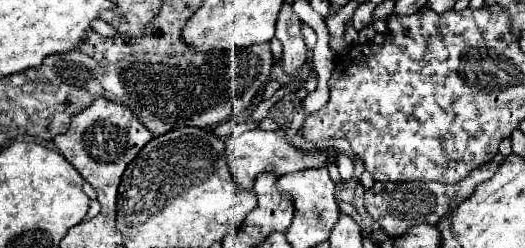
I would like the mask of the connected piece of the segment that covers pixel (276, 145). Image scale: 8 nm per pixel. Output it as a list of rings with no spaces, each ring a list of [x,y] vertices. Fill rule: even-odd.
[[[263,129],[245,131],[239,137],[229,137],[225,145],[227,145],[225,155],[227,155],[227,163],[229,163],[229,169],[231,169],[231,175],[233,175],[235,183],[241,189],[245,189],[245,191],[253,189],[255,177],[259,173],[273,173],[273,175],[281,177],[281,175],[287,175],[287,173],[295,173],[295,171],[303,171],[303,169],[311,169],[311,167],[321,167],[321,165],[327,165],[329,159],[335,159],[335,155],[329,157],[325,153],[301,155],[295,147],[291,147],[285,141],[285,137],[281,133],[263,131]]]

